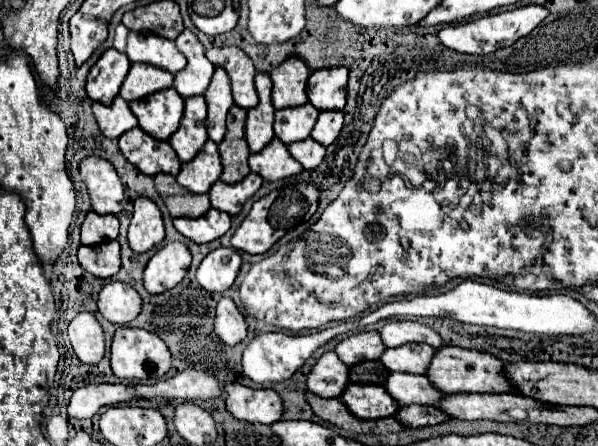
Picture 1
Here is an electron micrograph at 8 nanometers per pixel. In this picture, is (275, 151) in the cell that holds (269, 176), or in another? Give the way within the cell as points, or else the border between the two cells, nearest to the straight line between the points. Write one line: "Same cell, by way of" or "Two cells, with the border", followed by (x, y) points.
Same cell, by way of (278, 165)

